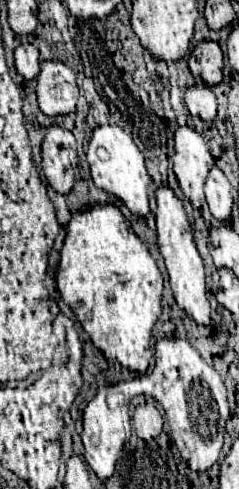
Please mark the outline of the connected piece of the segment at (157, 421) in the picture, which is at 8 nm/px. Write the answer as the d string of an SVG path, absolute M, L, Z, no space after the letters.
M151 403L139 405L133 413L133 429L143 441L157 439L163 431L163 417L157 411L157 407Z

